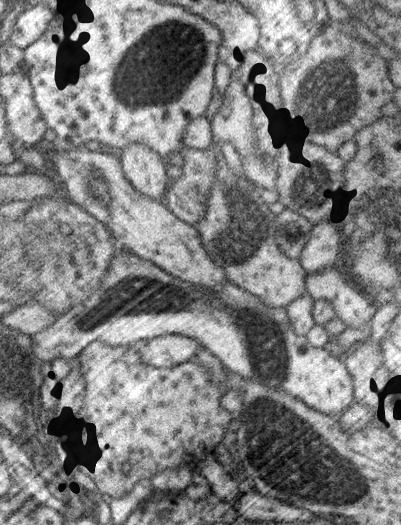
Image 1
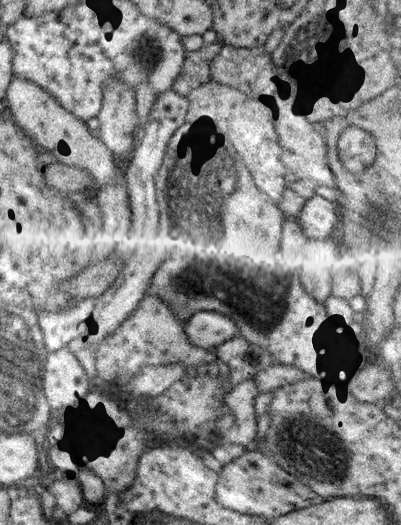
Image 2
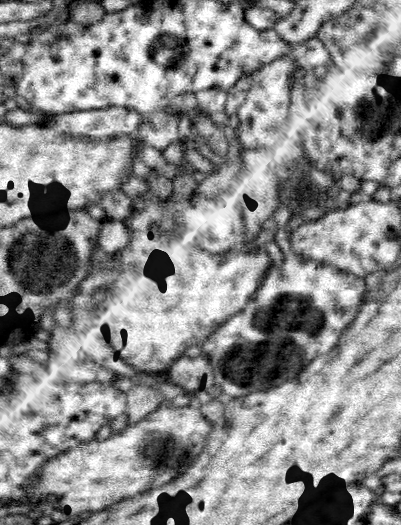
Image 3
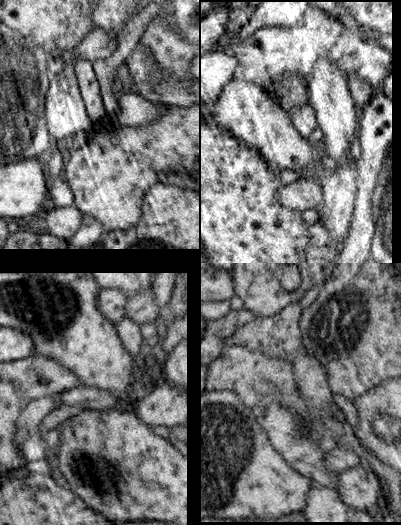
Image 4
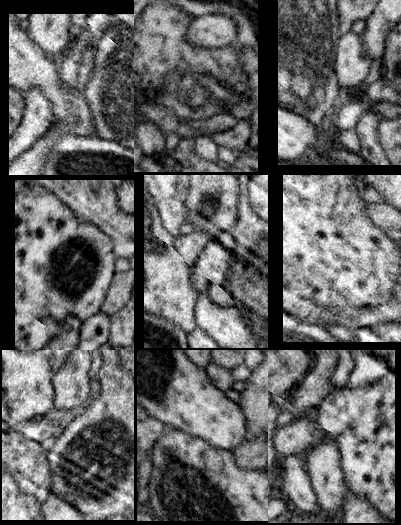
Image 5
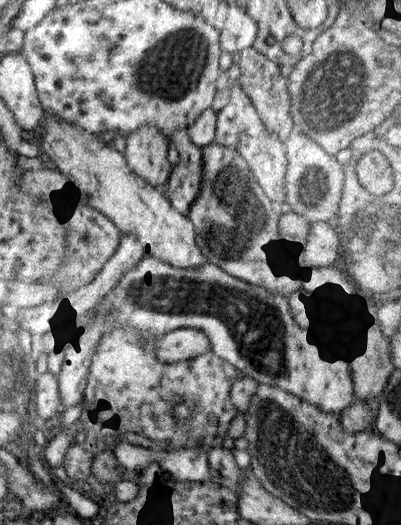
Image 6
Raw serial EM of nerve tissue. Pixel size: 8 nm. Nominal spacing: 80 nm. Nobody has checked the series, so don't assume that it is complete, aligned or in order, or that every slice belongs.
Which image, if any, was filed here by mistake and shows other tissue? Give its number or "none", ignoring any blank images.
3

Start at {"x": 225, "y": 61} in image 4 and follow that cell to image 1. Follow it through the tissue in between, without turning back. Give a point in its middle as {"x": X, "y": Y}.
{"x": 25, "y": 125}

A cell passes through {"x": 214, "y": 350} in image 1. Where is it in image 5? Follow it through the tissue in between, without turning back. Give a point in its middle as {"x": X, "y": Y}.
{"x": 148, "y": 363}

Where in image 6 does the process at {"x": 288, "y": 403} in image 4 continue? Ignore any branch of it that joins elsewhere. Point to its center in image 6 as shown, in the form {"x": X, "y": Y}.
{"x": 238, "y": 125}

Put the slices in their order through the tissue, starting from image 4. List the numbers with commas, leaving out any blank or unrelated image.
4, 2, 5, 6, 1

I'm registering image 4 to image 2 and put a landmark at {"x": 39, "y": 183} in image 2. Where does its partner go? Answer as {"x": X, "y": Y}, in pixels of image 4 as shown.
{"x": 256, "y": 200}

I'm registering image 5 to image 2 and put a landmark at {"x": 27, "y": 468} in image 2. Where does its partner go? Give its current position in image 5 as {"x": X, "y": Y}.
{"x": 316, "y": 145}

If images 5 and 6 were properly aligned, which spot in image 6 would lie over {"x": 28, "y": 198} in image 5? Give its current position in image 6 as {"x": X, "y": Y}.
{"x": 129, "y": 3}

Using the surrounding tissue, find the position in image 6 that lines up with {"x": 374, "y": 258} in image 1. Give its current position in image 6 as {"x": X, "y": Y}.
{"x": 368, "y": 265}

